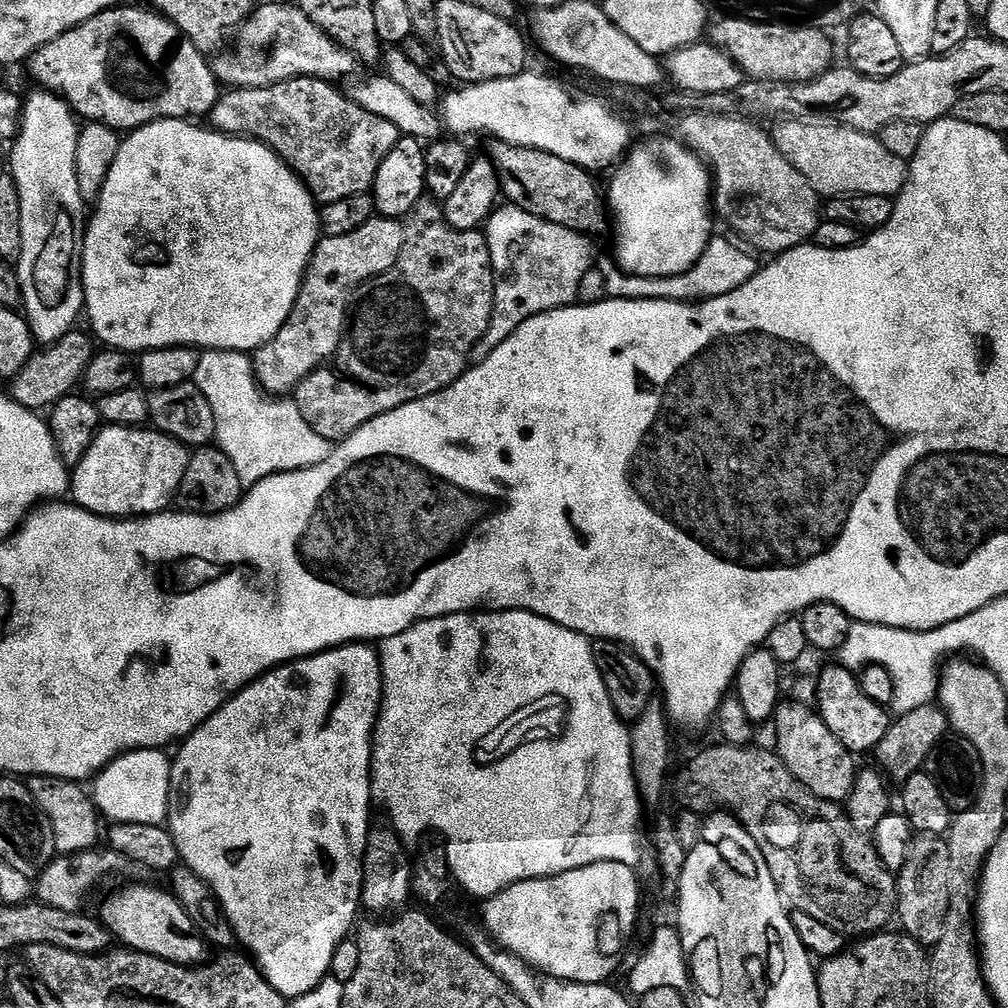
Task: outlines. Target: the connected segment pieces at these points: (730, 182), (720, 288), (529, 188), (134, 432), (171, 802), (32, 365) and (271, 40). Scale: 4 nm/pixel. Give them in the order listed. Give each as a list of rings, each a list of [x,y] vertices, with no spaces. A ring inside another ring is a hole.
[[[686,112],[677,120],[675,135],[680,143],[695,152],[711,171],[719,219],[721,216],[749,249],[779,254],[815,237],[822,219],[822,197],[782,158],[771,135],[763,132],[759,123],[701,112]]]
[[[715,235],[707,244],[702,257],[698,262],[680,275],[670,275],[664,278],[648,278],[642,275],[621,275],[619,299],[628,301],[640,300],[670,300],[699,303],[701,300],[709,300],[721,297],[722,294],[732,293],[754,276],[760,269],[757,257],[741,245],[736,246],[726,238]]]
[[[497,139],[490,144],[486,152],[496,167],[496,181],[507,203],[570,230],[585,234],[597,234],[603,230],[606,200],[591,171],[542,150],[510,145]]]
[[[110,424],[101,427],[94,442],[90,442],[90,450],[70,472],[70,496],[77,508],[85,508],[96,516],[109,518],[139,518],[142,516],[157,516],[165,511],[168,504],[173,503],[179,493],[182,474],[186,474],[186,466],[190,452],[183,444],[177,442],[165,432],[158,432],[151,427],[127,428]]]
[[[357,642],[343,644],[340,648],[328,648],[305,660],[293,660],[291,664],[273,668],[236,693],[179,745],[180,753],[172,760],[166,827],[174,838],[174,846],[178,846],[183,867],[212,887],[213,894],[220,901],[225,916],[236,931],[237,941],[249,948],[247,951],[260,969],[260,974],[285,998],[306,994],[323,980],[329,979],[334,950],[338,950],[343,940],[349,939],[350,933],[358,924],[356,915],[362,912],[360,895],[364,889],[364,851],[370,827],[368,819],[372,816],[372,808],[374,809],[372,733],[376,730],[376,719],[380,717],[380,702],[383,699],[384,679],[380,669],[380,653],[371,643]]]
[[[80,331],[67,332],[58,342],[41,347],[33,354],[30,362],[26,362],[26,366],[16,375],[16,379],[11,381],[12,399],[18,401],[24,408],[48,410],[62,398],[73,395],[83,381],[84,372],[90,366],[94,355],[93,337],[87,331],[86,333]]]
[[[295,3],[264,4],[253,11],[235,37],[236,52],[225,50],[211,61],[212,72],[228,88],[274,86],[299,76],[341,82],[358,69],[356,55],[336,44]]]

